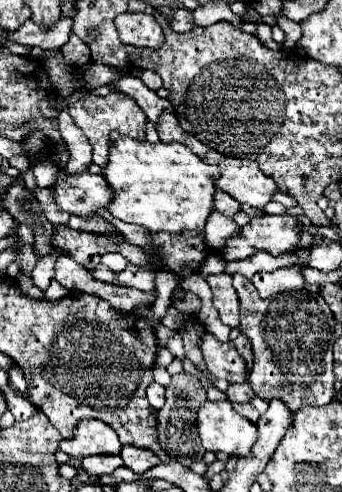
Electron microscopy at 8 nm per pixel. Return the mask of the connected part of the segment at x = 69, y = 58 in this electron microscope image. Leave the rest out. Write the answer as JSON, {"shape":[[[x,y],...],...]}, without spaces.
{"shape":[[[74,32],[70,34],[70,40],[60,48],[60,52],[64,54],[66,62],[70,66],[82,66],[90,60],[90,48],[84,40],[80,40]]]}

